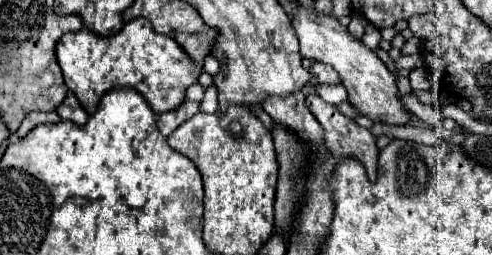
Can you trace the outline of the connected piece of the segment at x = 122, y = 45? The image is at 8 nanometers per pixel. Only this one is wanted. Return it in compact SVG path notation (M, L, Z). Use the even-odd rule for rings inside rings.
M146 18L126 22L114 36L100 36L84 28L68 32L58 40L56 58L66 86L76 94L88 114L94 114L100 98L116 86L136 88L156 114L174 110L184 100L186 88L194 84L202 72L174 38L154 32Z

